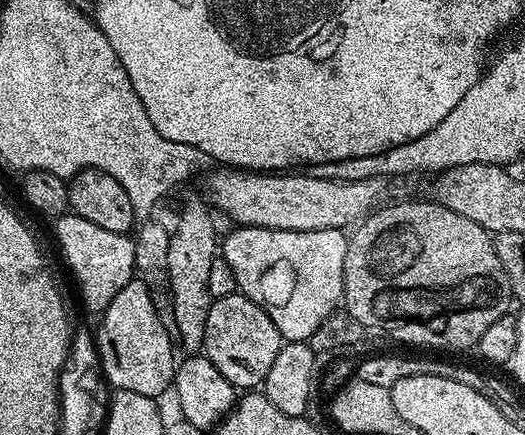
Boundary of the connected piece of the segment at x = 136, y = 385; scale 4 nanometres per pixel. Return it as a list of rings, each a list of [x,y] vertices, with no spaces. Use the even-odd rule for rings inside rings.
[[[132,278],[125,290],[109,302],[100,320],[103,321],[99,324],[99,332],[97,330],[98,363],[112,389],[159,398],[166,388],[168,391],[172,387],[177,367],[177,348],[169,334],[165,334],[161,318],[157,318],[149,290],[138,278]]]

